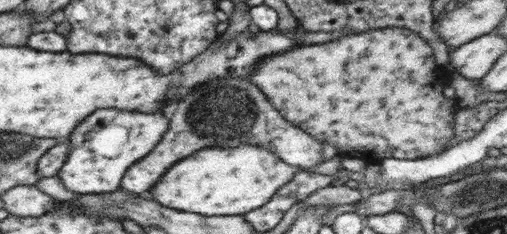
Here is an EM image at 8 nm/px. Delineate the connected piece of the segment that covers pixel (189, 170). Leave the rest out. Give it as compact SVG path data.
M242 143L242 145L225 148L205 147L203 151L195 151L183 161L175 163L163 179L151 191L153 199L163 207L171 207L177 211L189 211L197 215L211 216L242 216L244 213L265 205L269 198L285 185L298 170L311 170L323 175L336 175L341 172L341 157L335 156L319 163L319 167L293 167L285 165L282 159L268 148L258 144Z

